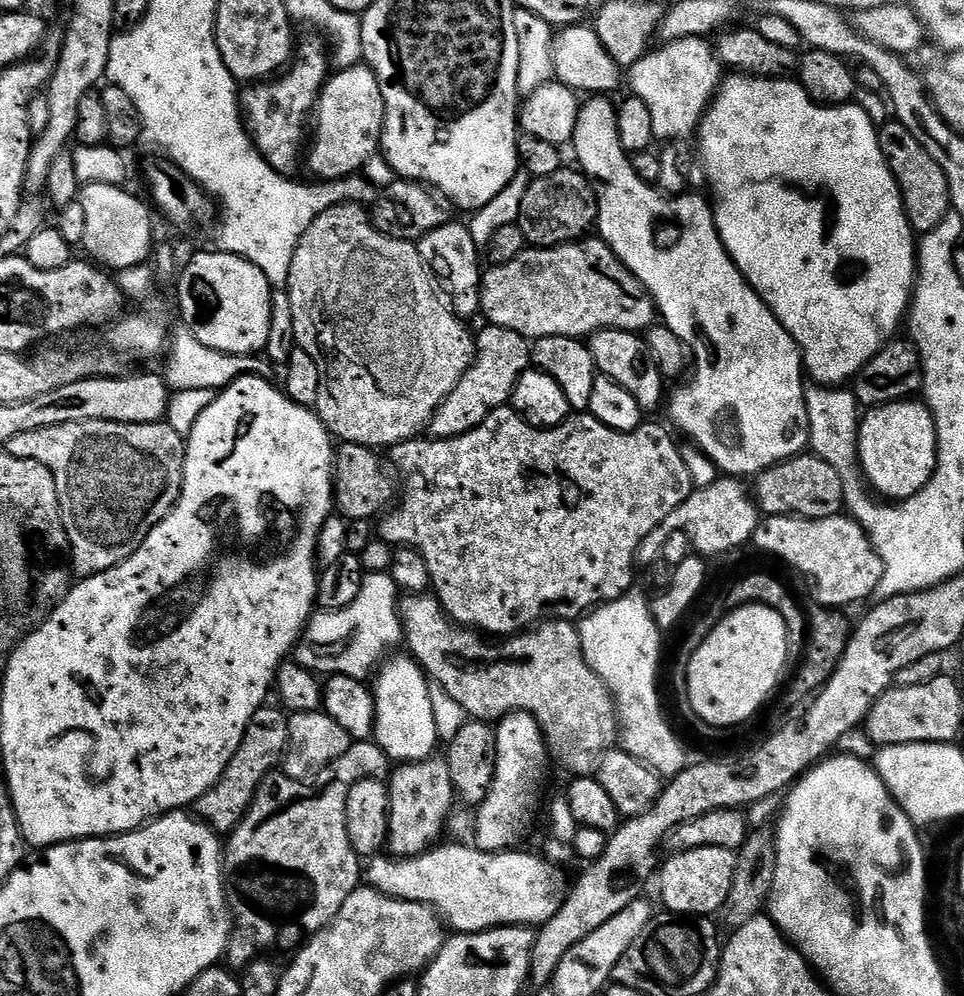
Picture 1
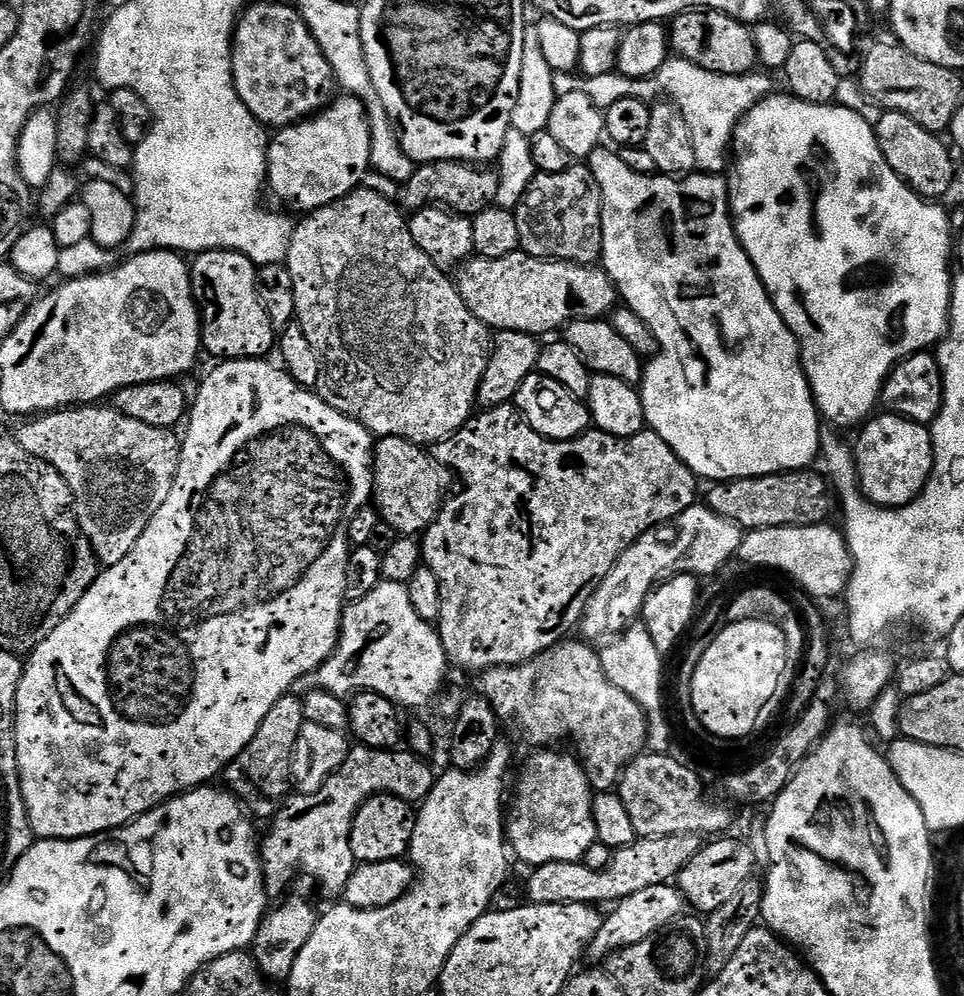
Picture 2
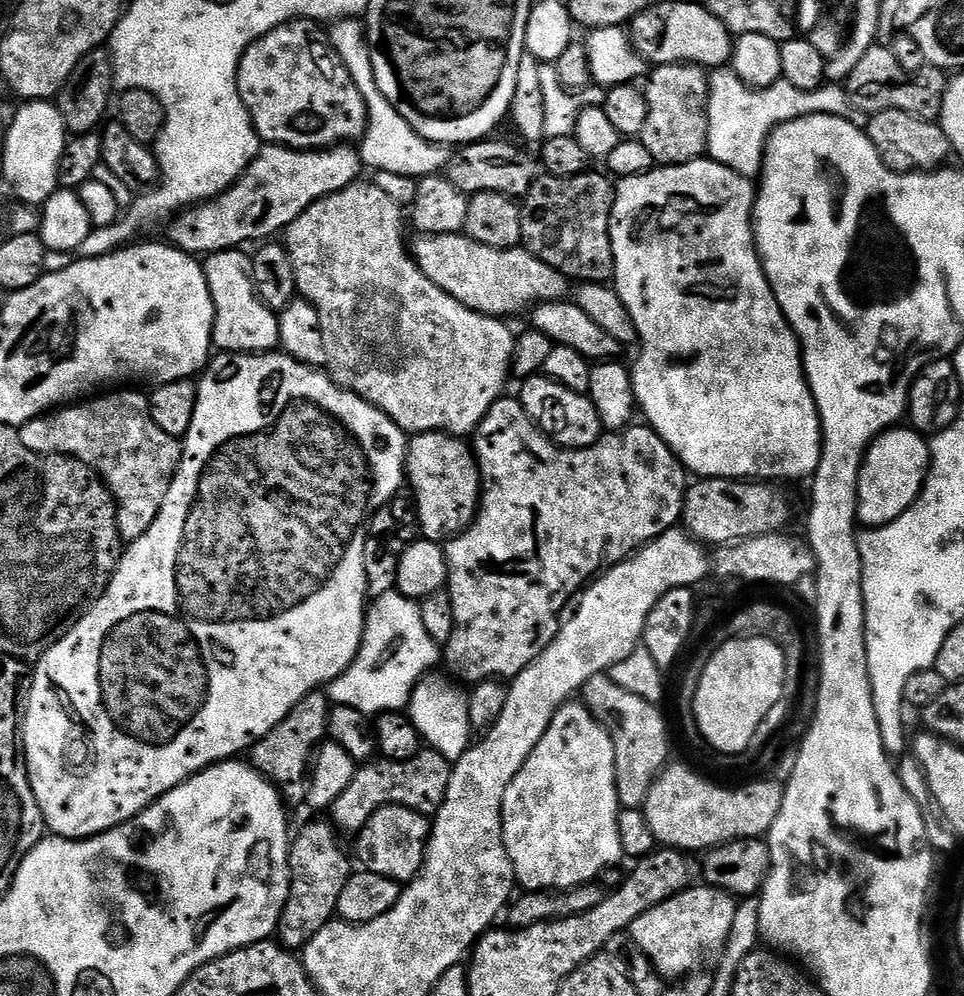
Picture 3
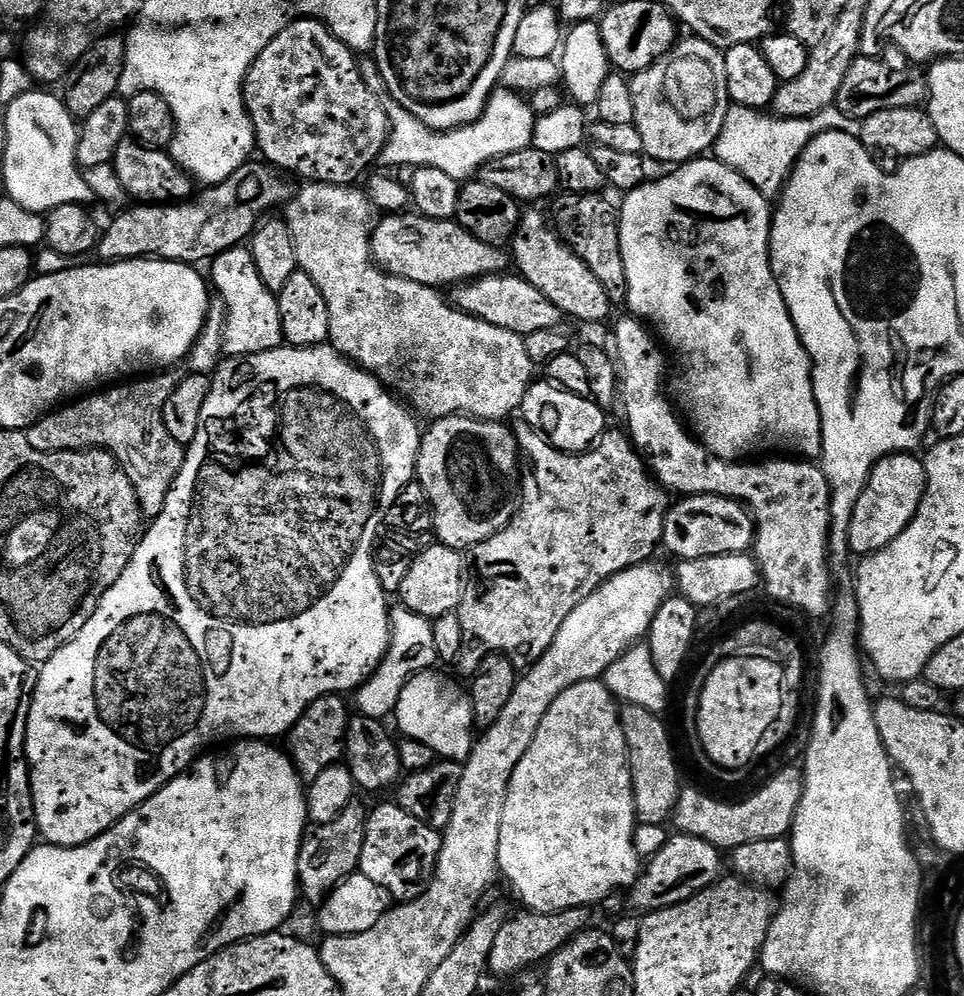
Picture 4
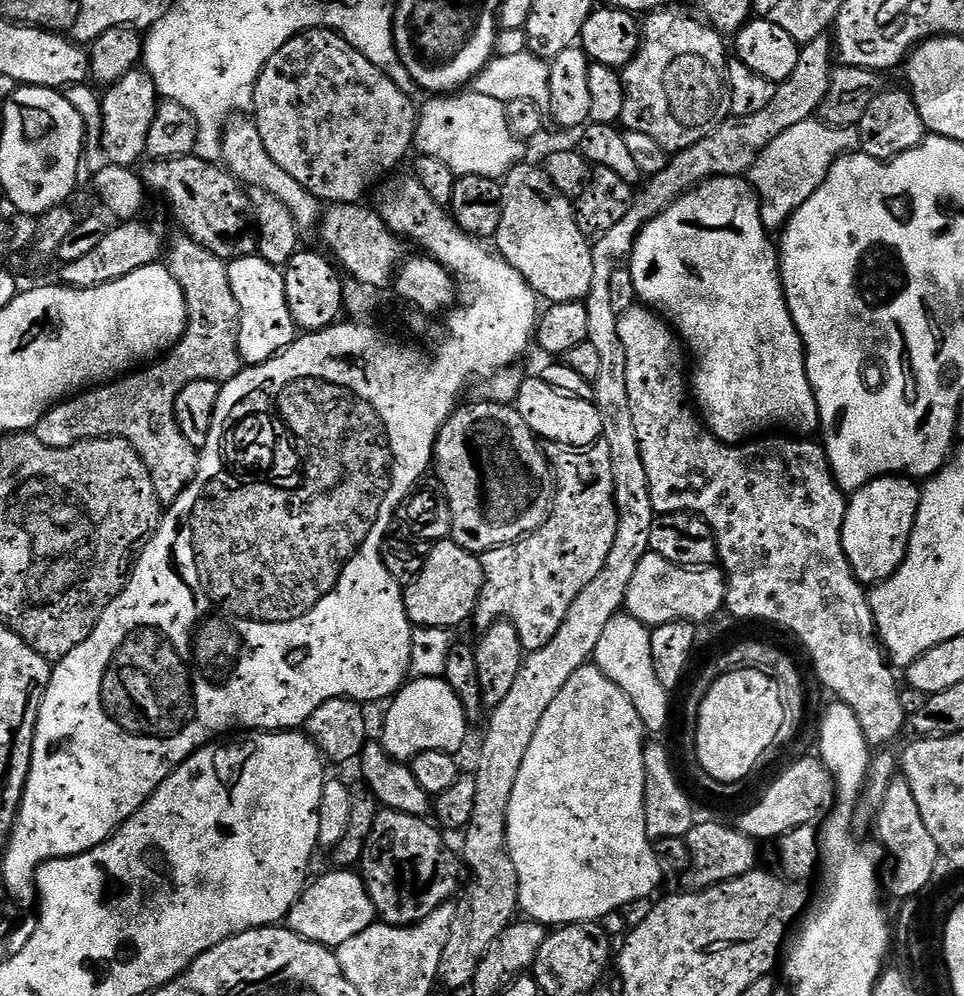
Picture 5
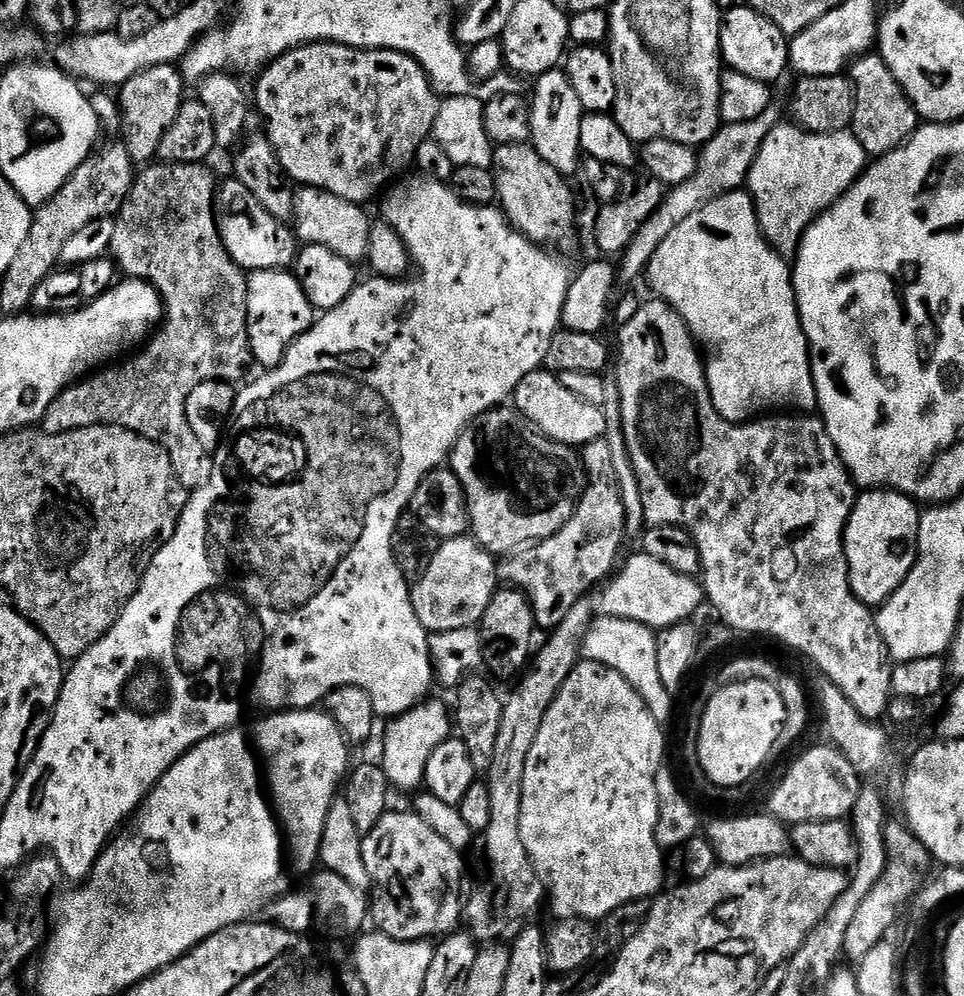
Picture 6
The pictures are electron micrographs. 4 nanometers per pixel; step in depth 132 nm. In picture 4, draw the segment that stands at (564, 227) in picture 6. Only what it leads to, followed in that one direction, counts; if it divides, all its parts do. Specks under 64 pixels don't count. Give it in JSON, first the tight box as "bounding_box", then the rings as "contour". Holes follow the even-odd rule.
{"bounding_box":[510,207,614,324],"contour":[[[539,207],[532,208],[520,217],[520,227],[510,245],[510,256],[514,261],[515,271],[524,277],[530,286],[542,290],[554,306],[565,316],[573,316],[584,324],[600,324],[614,311],[614,305],[607,296],[603,283],[591,273],[590,266],[570,250],[570,246],[560,239],[559,231],[547,228],[548,220],[539,212]]]}

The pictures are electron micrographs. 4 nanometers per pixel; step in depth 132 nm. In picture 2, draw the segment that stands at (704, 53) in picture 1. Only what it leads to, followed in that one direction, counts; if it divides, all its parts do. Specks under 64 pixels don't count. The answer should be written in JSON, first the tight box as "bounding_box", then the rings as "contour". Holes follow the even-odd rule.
{"bounding_box":[586,58,773,174],"contour":[[[670,58],[665,64],[660,67],[652,76],[648,76],[645,80],[635,80],[629,76],[623,76],[621,72],[611,72],[610,74],[601,74],[598,78],[593,80],[588,79],[588,93],[586,96],[592,100],[594,106],[601,110],[614,106],[614,102],[618,102],[622,98],[638,98],[639,100],[646,100],[649,102],[656,102],[663,98],[665,101],[671,102],[673,106],[682,114],[682,118],[686,118],[686,126],[690,130],[690,138],[694,142],[694,158],[696,159],[697,169],[704,174],[720,174],[725,170],[724,167],[729,167],[730,164],[730,149],[732,147],[732,136],[736,133],[736,127],[740,125],[740,120],[745,114],[749,112],[756,105],[759,100],[764,99],[765,96],[769,95],[773,91],[772,80],[768,76],[760,76],[761,74],[749,74],[747,76],[731,76],[730,74],[714,74],[710,70],[702,70],[702,66],[698,66],[694,62],[689,60],[681,60],[679,58]]]}

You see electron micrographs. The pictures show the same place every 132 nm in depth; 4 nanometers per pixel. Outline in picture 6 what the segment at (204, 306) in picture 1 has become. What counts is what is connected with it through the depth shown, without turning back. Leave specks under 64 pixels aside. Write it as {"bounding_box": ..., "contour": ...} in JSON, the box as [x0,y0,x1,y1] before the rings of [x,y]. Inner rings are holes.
{"bounding_box":[247,268,314,370],"contour":[[[275,268],[247,273],[248,345],[253,361],[271,370],[284,361],[288,348],[314,323],[314,309],[291,271]],[[313,315],[313,316],[312,316]]]}

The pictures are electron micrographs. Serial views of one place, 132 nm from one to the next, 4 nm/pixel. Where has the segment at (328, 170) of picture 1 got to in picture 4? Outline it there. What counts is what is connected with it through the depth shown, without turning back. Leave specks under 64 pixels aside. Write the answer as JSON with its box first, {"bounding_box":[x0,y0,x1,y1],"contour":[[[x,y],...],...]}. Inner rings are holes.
{"bounding_box":[98,162,290,266],"contour":[[[249,162],[244,164],[226,182],[214,184],[203,189],[200,197],[189,198],[178,204],[141,204],[129,206],[119,214],[113,215],[108,229],[103,229],[98,241],[99,259],[104,262],[114,260],[173,260],[179,264],[200,266],[200,263],[211,262],[218,254],[226,250],[243,245],[251,237],[261,223],[262,217],[271,208],[287,205],[290,199],[290,191],[284,185],[285,177],[277,169],[267,162]]]}

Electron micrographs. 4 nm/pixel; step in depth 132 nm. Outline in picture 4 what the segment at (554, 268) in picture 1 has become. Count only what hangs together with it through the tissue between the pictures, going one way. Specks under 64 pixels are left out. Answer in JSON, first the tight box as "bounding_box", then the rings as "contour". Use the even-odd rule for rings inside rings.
{"bounding_box":[372,214,510,289],"contour":[[[388,214],[377,219],[372,230],[372,259],[379,267],[391,276],[406,278],[410,282],[425,284],[431,288],[439,289],[440,284],[452,284],[459,286],[470,280],[477,280],[483,276],[494,276],[505,271],[509,267],[510,260],[501,249],[494,246],[486,246],[486,242],[478,242],[474,234],[470,234],[457,224],[455,219],[435,220],[419,214]]]}

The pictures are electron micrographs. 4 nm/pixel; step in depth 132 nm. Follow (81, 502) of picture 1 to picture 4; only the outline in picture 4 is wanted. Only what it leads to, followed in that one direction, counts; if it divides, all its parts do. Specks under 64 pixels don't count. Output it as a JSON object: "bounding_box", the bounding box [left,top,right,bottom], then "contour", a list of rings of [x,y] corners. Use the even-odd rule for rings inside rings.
{"bounding_box":[26,374,186,518],"contour":[[[152,374],[136,379],[109,387],[112,389],[101,396],[88,394],[57,407],[39,417],[27,429],[26,435],[30,446],[43,452],[78,452],[89,448],[103,448],[111,452],[126,470],[138,494],[141,512],[145,517],[154,518],[162,514],[186,455],[185,445],[174,442],[164,421],[166,398],[174,394],[178,380],[172,374]]]}

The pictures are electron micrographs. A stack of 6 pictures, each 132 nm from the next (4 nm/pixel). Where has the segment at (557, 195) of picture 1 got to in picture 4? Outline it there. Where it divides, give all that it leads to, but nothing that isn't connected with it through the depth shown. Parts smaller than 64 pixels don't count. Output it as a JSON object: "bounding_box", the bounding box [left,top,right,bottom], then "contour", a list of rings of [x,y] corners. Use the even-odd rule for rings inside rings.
{"bounding_box":[556,193,627,306],"contour":[[[599,193],[573,196],[564,194],[559,197],[560,205],[556,208],[556,220],[560,239],[574,250],[594,274],[607,292],[614,306],[623,305],[627,301],[625,262],[622,260],[619,246],[618,214],[615,208]]]}

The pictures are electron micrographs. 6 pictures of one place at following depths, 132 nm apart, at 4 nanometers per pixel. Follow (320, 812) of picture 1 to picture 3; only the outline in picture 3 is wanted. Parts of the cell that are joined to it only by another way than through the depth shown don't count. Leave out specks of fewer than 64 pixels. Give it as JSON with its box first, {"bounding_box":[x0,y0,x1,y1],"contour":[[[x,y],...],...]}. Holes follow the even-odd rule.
{"bounding_box":[331,747,453,833],"contour":[[[425,747],[409,760],[373,759],[359,765],[354,778],[346,790],[331,804],[331,823],[341,833],[359,833],[361,828],[379,808],[387,808],[389,804],[397,804],[403,808],[413,808],[423,816],[435,817],[437,810],[446,798],[446,790],[450,786],[453,765],[442,754],[433,748]]]}

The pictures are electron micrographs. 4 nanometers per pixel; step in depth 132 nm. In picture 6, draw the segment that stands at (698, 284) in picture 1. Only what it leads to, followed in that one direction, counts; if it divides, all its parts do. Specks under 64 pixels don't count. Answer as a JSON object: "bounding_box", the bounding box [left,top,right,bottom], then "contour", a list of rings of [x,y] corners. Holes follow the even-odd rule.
{"bounding_box":[646,191,817,424],"contour":[[[747,191],[727,192],[725,196],[714,198],[714,202],[702,206],[702,210],[698,210],[698,214],[690,214],[690,218],[686,218],[686,222],[676,224],[674,230],[670,230],[666,242],[662,242],[662,246],[658,246],[658,250],[648,263],[646,280],[652,283],[652,288],[656,291],[653,293],[664,303],[669,304],[684,319],[684,323],[687,324],[688,330],[692,334],[692,339],[702,349],[704,377],[708,380],[712,405],[723,420],[728,420],[731,424],[747,424],[753,418],[759,417],[761,414],[771,413],[773,410],[792,409],[800,414],[812,414],[817,411],[816,387],[812,381],[812,358],[808,339],[800,325],[796,291],[792,285],[792,268],[789,261],[764,239],[764,233],[761,232],[760,223],[756,217],[756,206],[752,203],[751,195]]]}

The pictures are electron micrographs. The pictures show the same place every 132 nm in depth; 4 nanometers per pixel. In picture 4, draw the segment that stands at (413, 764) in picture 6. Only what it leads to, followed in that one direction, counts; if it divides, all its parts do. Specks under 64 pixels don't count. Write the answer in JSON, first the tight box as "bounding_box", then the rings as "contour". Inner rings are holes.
{"bounding_box":[394,671,474,762],"contour":[[[436,671],[419,672],[408,679],[408,684],[400,691],[394,721],[407,739],[426,742],[437,757],[463,762],[468,759],[474,743],[472,701],[465,689],[463,692],[450,677]]]}

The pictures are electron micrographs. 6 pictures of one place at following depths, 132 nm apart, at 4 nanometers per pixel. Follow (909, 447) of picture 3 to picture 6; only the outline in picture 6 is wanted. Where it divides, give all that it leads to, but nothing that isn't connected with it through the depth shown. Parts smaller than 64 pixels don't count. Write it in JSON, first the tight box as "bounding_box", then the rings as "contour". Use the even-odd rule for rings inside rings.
{"bounding_box":[844,490,922,606],"contour":[[[864,490],[857,495],[848,525],[844,527],[844,553],[848,563],[850,586],[864,604],[869,606],[885,604],[896,593],[898,586],[902,586],[902,582],[915,566],[916,543],[922,515],[921,509],[916,508],[919,508],[917,501],[912,497],[891,490]]]}

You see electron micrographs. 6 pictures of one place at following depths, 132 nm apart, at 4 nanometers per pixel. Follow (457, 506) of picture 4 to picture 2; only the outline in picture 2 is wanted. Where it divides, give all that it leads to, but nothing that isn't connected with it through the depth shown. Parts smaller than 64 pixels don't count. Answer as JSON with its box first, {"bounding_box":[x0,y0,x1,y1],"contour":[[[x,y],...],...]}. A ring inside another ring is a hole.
{"bounding_box":[372,436,446,538],"contour":[[[381,436],[374,444],[372,500],[381,521],[400,536],[416,538],[424,533],[440,513],[440,505],[446,496],[437,461],[424,452],[427,451],[421,445],[404,437]]]}

